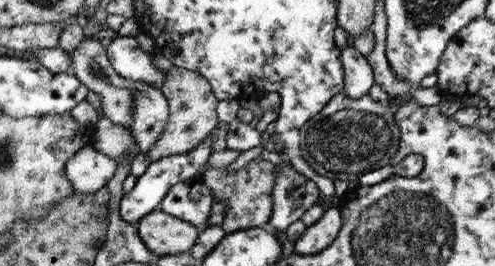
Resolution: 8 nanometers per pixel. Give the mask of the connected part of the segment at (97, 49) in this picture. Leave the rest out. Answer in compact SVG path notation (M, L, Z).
M87 36L81 41L80 48L69 51L68 54L71 56L72 72L101 97L101 107L103 107L101 117L109 118L113 123L121 123L133 134L133 128L131 128L133 120L130 112L135 99L133 96L135 81L123 78L113 67L111 52L106 51L98 41L89 39Z

